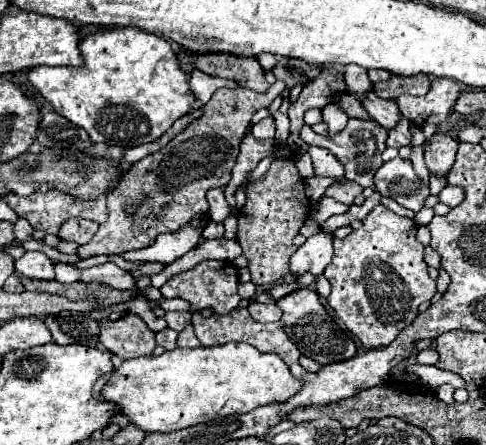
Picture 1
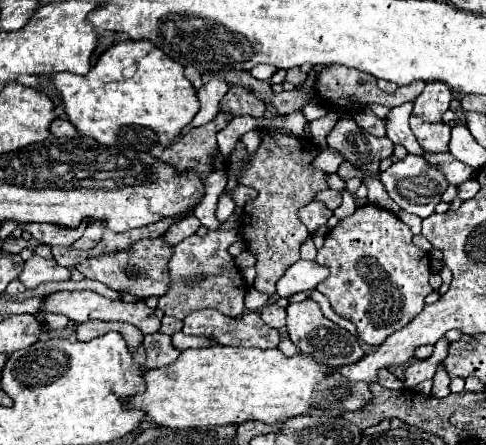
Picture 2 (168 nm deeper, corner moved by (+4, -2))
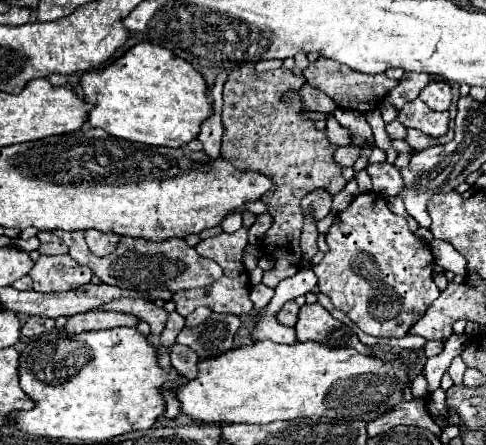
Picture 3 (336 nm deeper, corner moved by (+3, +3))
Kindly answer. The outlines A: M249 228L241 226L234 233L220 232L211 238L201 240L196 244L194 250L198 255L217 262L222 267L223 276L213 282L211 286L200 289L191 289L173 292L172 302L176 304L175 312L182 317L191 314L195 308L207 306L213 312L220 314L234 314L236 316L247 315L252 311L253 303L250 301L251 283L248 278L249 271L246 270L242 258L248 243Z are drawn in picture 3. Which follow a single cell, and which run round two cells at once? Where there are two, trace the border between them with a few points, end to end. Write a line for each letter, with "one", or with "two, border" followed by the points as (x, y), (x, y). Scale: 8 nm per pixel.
A: one

